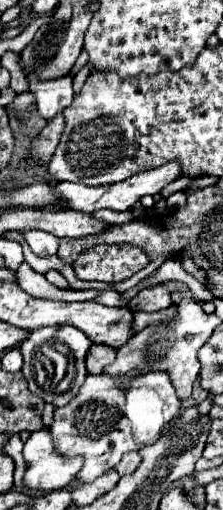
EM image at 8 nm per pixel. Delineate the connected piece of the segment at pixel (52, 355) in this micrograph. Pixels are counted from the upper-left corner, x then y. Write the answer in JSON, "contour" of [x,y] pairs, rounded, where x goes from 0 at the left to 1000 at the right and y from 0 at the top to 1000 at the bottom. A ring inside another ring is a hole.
{"contour":[[[202,639],[148,647],[121,667],[94,671],[85,686],[103,694],[103,737],[130,749],[130,765],[184,776],[202,788],[238,796],[291,796],[318,784],[318,773],[372,753],[390,737],[381,725],[381,694],[408,682],[408,667],[336,639]]]}

